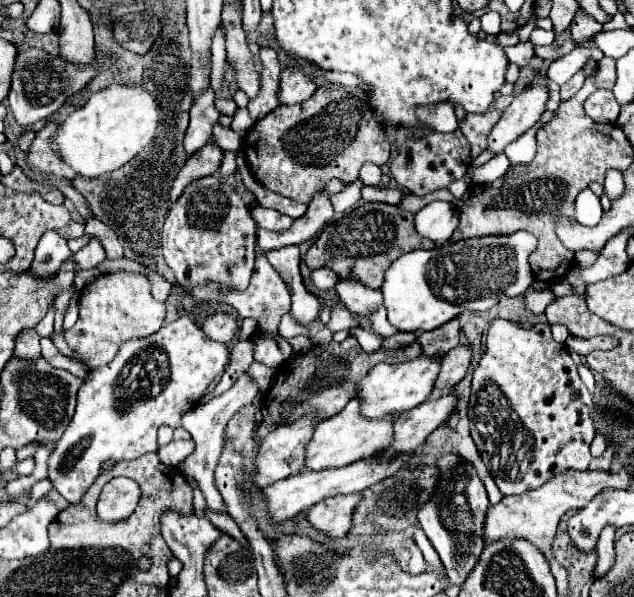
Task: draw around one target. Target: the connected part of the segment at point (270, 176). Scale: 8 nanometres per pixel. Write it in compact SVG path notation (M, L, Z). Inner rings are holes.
M326 84L320 86L306 102L294 106L280 104L268 116L258 120L248 132L248 136L242 140L242 150L246 154L248 164L252 166L254 176L268 190L308 204L314 194L326 190L328 180L338 178L342 182L352 182L358 178L358 172L364 162L384 166L390 158L390 140L364 98L348 92L344 86Z

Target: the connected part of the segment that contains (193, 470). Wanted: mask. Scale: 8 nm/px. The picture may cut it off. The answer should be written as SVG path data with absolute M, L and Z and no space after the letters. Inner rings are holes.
M242 374L242 376L236 380L236 384L234 384L228 392L224 392L224 394L220 394L220 396L214 396L212 400L208 400L208 402L204 402L204 404L200 404L200 406L194 406L194 410L188 410L188 412L184 414L184 418L182 418L182 428L190 432L194 444L196 444L194 452L184 460L182 470L188 472L188 474L198 482L200 490L202 490L204 496L206 496L208 508L212 508L212 510L216 510L216 512L222 512L222 506L224 506L222 496L220 496L220 492L218 492L216 486L214 486L214 470L216 470L216 464L218 464L218 456L220 456L220 452L222 452L222 438L224 438L226 422L228 422L244 404L250 404L256 394L258 394L258 386L256 386L246 374Z

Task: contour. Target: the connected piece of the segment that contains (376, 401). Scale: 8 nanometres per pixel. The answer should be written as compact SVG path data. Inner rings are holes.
M418 356L418 358L414 358L410 362L402 362L402 364L374 366L366 374L366 378L362 378L356 386L356 398L360 400L360 414L370 420L378 420L378 418L384 418L386 414L396 416L396 414L416 408L432 392L438 372L440 372L440 360L426 358L426 356Z

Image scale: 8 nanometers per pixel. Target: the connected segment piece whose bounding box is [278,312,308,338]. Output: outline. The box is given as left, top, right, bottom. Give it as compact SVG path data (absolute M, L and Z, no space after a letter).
M286 312L286 314L282 316L280 326L278 326L278 334L280 334L282 338L292 338L292 336L296 336L296 334L306 334L306 332L308 332L308 328L302 326L302 324L296 324L296 322L290 318L290 312Z

